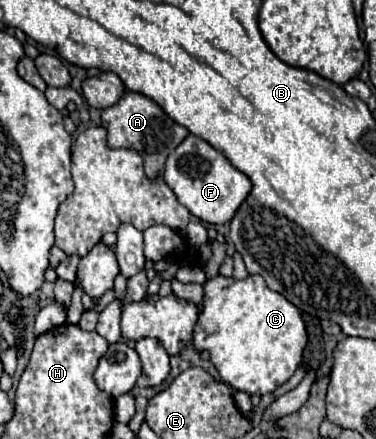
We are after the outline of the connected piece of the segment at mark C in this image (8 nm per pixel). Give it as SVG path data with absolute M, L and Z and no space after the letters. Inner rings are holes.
M214 276L204 284L202 314L194 328L194 348L208 350L220 378L234 390L262 396L290 380L302 364L308 334L300 310L282 294L270 290L262 276L244 280Z

